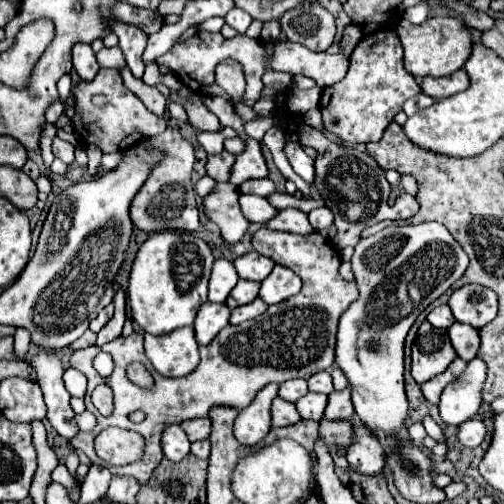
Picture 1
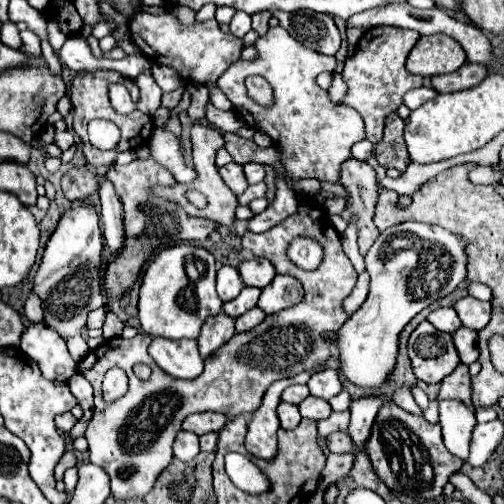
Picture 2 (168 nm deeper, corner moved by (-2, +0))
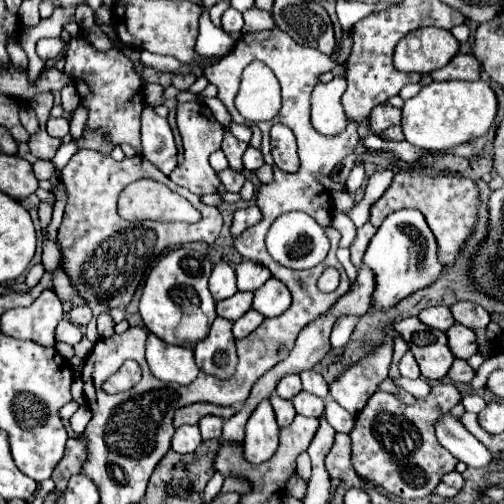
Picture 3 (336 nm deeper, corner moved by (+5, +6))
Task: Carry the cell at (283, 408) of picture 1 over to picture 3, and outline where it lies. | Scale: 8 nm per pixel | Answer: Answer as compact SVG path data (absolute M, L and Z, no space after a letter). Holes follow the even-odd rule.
M272 394L272 400L270 400L270 402L272 402L272 408L274 408L274 412L276 412L278 424L280 424L280 426L288 426L288 424L294 420L294 416L296 416L296 410L294 410L292 402L280 398L278 394Z

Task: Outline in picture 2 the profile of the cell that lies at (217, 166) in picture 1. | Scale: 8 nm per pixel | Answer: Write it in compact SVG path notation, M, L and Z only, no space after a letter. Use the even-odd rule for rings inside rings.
M229 162L227 166L219 168L219 174L221 178L225 180L225 184L239 196L245 188L247 188L247 180L245 180L245 174L243 174L243 168L235 162Z

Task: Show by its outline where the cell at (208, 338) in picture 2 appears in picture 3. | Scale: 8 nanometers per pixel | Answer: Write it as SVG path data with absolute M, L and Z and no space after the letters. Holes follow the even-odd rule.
M216 318L208 338L196 344L194 348L196 366L220 380L234 376L236 372L236 344L232 336L232 322L224 318Z

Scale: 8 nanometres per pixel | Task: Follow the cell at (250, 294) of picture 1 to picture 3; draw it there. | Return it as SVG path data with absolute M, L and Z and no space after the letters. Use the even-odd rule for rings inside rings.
M236 292L232 298L218 302L218 316L230 322L236 322L252 308L252 292Z

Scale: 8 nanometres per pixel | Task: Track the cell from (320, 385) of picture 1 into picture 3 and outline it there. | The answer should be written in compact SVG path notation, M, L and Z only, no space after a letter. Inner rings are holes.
M306 370L300 374L302 378L302 386L304 390L308 390L310 394L314 396L320 396L320 398L326 398L328 396L328 382L314 370Z

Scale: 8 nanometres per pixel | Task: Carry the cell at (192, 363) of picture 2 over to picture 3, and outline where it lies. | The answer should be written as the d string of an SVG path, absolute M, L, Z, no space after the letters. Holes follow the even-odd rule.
M148 334L146 342L146 362L150 366L150 372L162 380L162 382L174 382L174 384L190 384L198 376L198 368L194 364L194 352L192 348L172 346L160 340L154 334Z

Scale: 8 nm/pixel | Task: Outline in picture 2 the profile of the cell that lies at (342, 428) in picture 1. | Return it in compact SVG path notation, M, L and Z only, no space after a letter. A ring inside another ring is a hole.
M331 453L327 459L325 468L321 473L319 485L326 489L331 484L343 479L353 466L353 457L349 454Z

